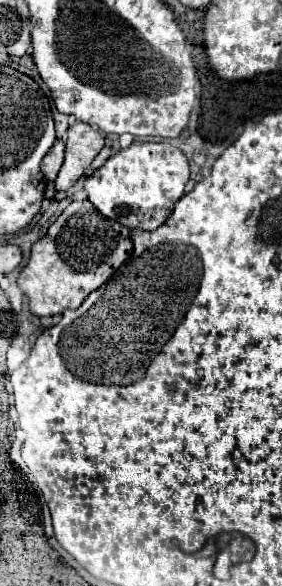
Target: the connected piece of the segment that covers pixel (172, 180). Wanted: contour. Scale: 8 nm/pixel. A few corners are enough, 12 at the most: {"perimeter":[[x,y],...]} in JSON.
{"perimeter":[[134,141],[84,183],[128,229],[166,223],[190,167],[170,143]]}

